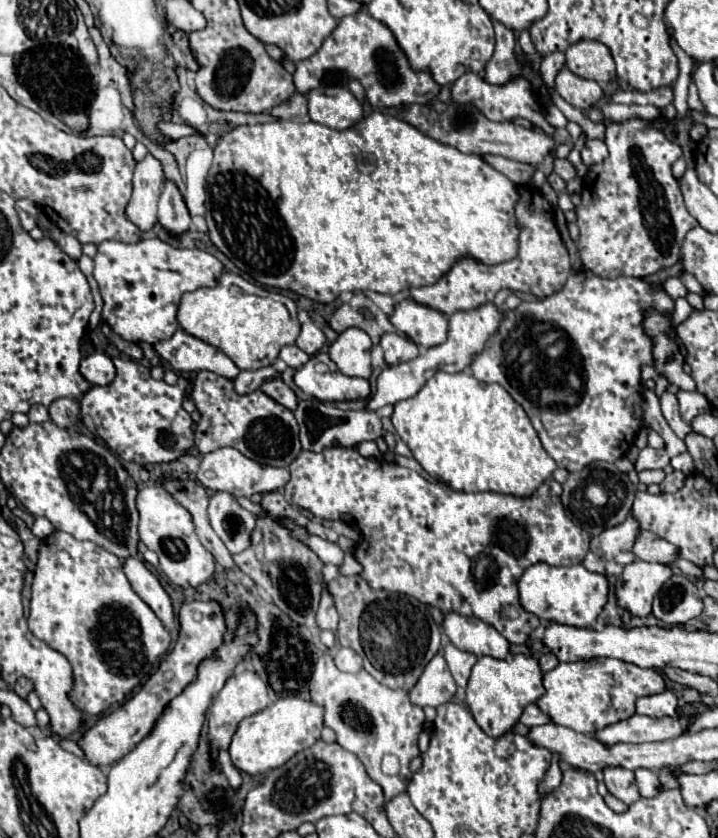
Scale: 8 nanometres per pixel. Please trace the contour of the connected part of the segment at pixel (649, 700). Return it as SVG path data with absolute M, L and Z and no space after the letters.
M669 689L655 695L641 697L637 699L637 713L647 717L665 717L665 715L673 717L677 715L677 697Z

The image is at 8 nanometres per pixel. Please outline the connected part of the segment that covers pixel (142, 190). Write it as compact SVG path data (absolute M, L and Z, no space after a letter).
M151 153L137 163L133 175L133 195L127 205L127 217L141 231L149 231L157 223L157 201L161 195L161 185L165 183L165 173Z

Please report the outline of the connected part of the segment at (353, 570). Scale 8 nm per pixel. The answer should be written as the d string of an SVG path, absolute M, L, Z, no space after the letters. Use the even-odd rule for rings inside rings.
M347 553L339 571L343 575L357 575L357 573L361 573L361 563L357 563L357 559L353 559L353 553Z

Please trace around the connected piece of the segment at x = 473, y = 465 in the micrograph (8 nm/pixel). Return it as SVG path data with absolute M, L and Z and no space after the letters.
M437 371L417 395L395 403L391 421L397 435L407 443L419 465L433 479L443 481L455 491L495 491L527 497L557 469L557 463L541 447L537 431L533 429L523 407L513 401L501 385L481 383L473 375L467 375L467 371Z

